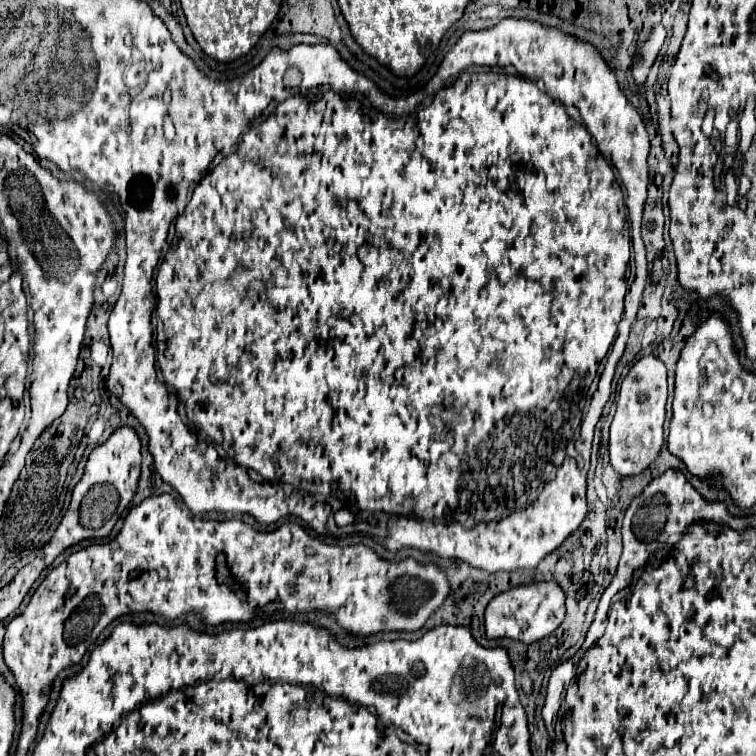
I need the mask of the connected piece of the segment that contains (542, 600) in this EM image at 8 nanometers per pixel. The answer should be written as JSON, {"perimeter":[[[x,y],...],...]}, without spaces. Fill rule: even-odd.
{"perimeter":[[[537,582],[529,586],[517,586],[501,596],[495,596],[485,610],[487,638],[513,638],[523,644],[537,642],[549,636],[565,618],[565,594],[555,582]]]}

